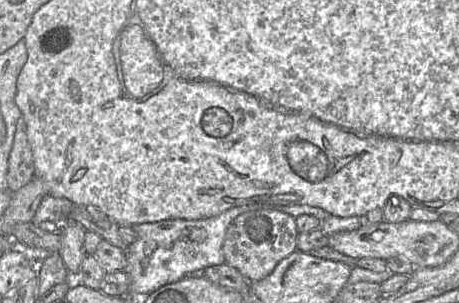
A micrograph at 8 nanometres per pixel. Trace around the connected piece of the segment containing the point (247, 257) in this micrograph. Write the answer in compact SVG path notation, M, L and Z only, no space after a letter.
M275 209L243 213L229 225L223 242L225 263L237 269L250 283L267 277L277 264L297 250L298 237L294 217Z

